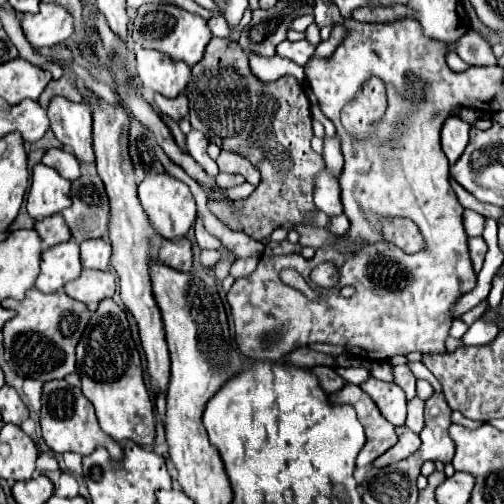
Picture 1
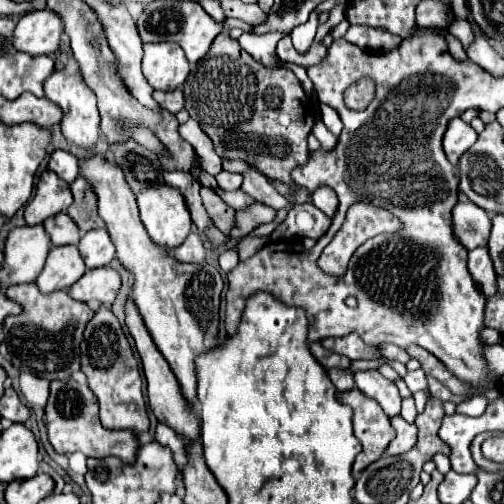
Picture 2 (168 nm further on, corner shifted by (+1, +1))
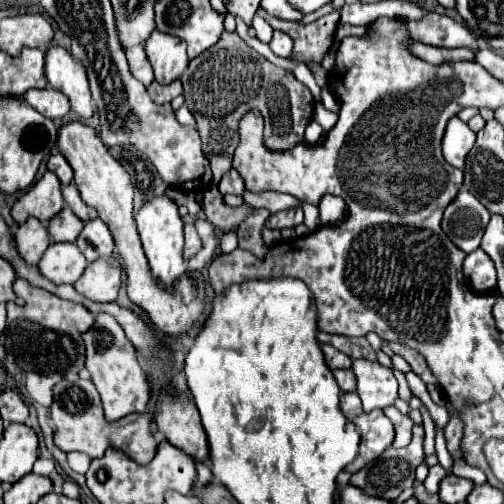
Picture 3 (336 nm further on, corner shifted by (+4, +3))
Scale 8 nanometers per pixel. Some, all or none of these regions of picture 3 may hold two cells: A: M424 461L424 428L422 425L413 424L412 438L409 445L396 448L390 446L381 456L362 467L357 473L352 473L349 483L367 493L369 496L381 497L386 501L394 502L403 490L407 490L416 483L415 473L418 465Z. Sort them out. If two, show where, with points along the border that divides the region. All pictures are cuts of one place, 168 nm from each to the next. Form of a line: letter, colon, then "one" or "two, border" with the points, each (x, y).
A: one

